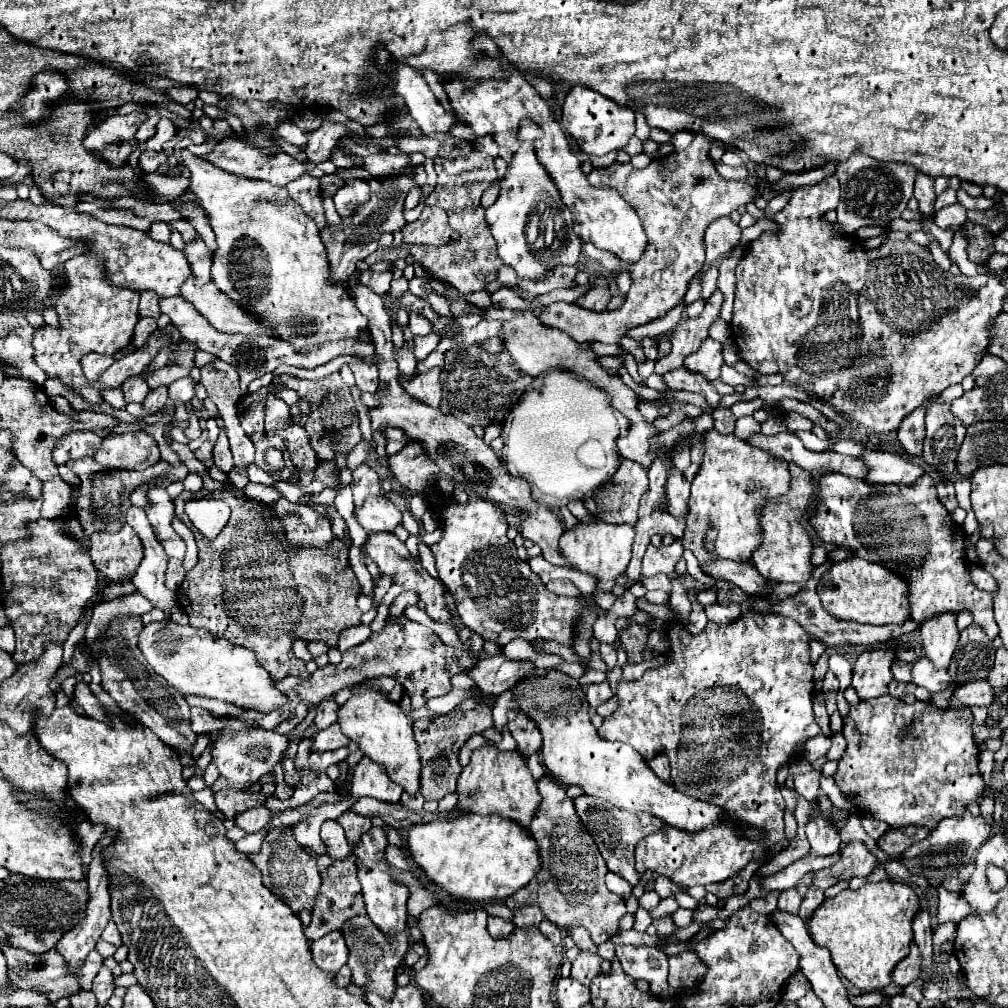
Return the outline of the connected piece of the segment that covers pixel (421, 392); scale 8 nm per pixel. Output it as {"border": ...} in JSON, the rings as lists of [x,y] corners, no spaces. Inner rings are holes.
{"border":[[[432,367],[420,373],[418,377],[414,377],[412,381],[406,381],[404,389],[416,399],[428,403],[430,407],[440,407],[440,399],[442,399],[440,373],[442,373],[442,367]]]}

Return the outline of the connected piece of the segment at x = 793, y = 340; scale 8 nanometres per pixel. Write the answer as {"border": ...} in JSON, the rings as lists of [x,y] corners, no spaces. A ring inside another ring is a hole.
{"border":[[[832,175],[820,181],[818,185],[794,189],[786,207],[770,217],[780,229],[766,231],[754,243],[750,243],[748,251],[744,253],[744,257],[736,269],[736,299],[734,299],[734,321],[732,321],[734,341],[740,347],[742,361],[758,375],[780,373],[788,383],[800,385],[800,387],[816,393],[816,397],[830,403],[834,409],[842,411],[842,415],[848,415],[850,421],[866,427],[874,433],[890,433],[890,431],[898,429],[898,425],[902,423],[902,419],[908,413],[926,405],[930,395],[942,393],[946,387],[962,383],[962,379],[974,371],[974,367],[982,359],[982,349],[986,349],[986,345],[988,345],[990,321],[1002,311],[1006,289],[992,275],[966,277],[966,275],[952,275],[950,271],[942,271],[934,263],[930,249],[920,247],[914,241],[886,241],[878,249],[866,249],[858,239],[852,239],[848,235],[834,235],[832,223],[824,221],[822,215],[830,209],[836,209],[840,203],[841,191],[838,182],[837,177]],[[864,381],[874,381],[872,383],[874,387],[862,387]]]}

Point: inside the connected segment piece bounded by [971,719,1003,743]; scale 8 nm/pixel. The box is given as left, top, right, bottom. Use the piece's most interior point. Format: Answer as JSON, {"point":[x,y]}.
{"point":[981,733]}

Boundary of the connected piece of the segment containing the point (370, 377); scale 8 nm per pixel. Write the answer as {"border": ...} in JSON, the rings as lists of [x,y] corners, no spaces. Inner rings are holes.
{"border":[[[356,361],[356,363],[350,363],[350,369],[356,377],[356,385],[358,385],[360,391],[376,393],[376,389],[378,389],[378,369],[374,367],[374,363]]]}

